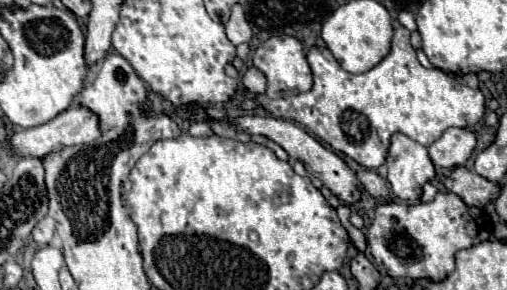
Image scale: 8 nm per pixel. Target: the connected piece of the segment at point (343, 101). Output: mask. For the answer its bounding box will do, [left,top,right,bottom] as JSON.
[239,25,485,169]

